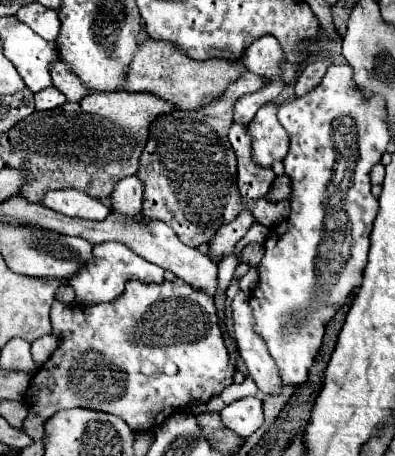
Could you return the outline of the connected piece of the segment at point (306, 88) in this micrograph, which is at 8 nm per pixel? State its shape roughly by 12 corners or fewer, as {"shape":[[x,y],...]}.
{"shape":[[330,59],[306,65],[294,93],[306,95],[320,85]]}

